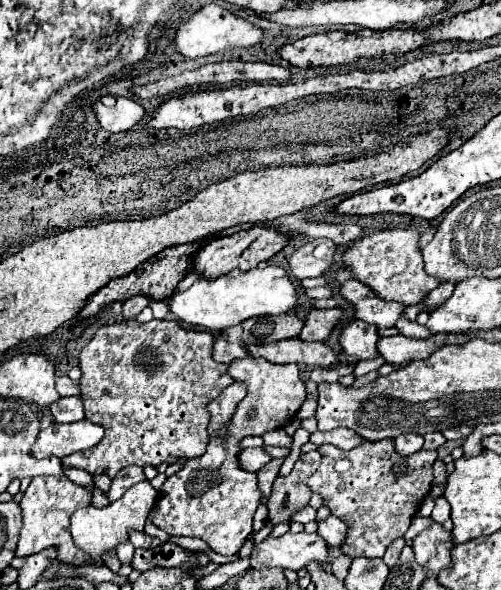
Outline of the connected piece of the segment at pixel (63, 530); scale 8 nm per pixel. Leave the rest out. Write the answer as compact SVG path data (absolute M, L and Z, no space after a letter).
M36 476L32 478L28 490L24 492L24 498L20 500L22 508L22 530L20 530L20 540L18 540L18 552L16 556L30 556L36 554L44 548L56 546L58 548L58 558L68 564L78 566L78 548L74 548L72 536L70 536L70 514L82 506L90 504L90 492L84 486L78 486L74 482L58 480L54 476Z

